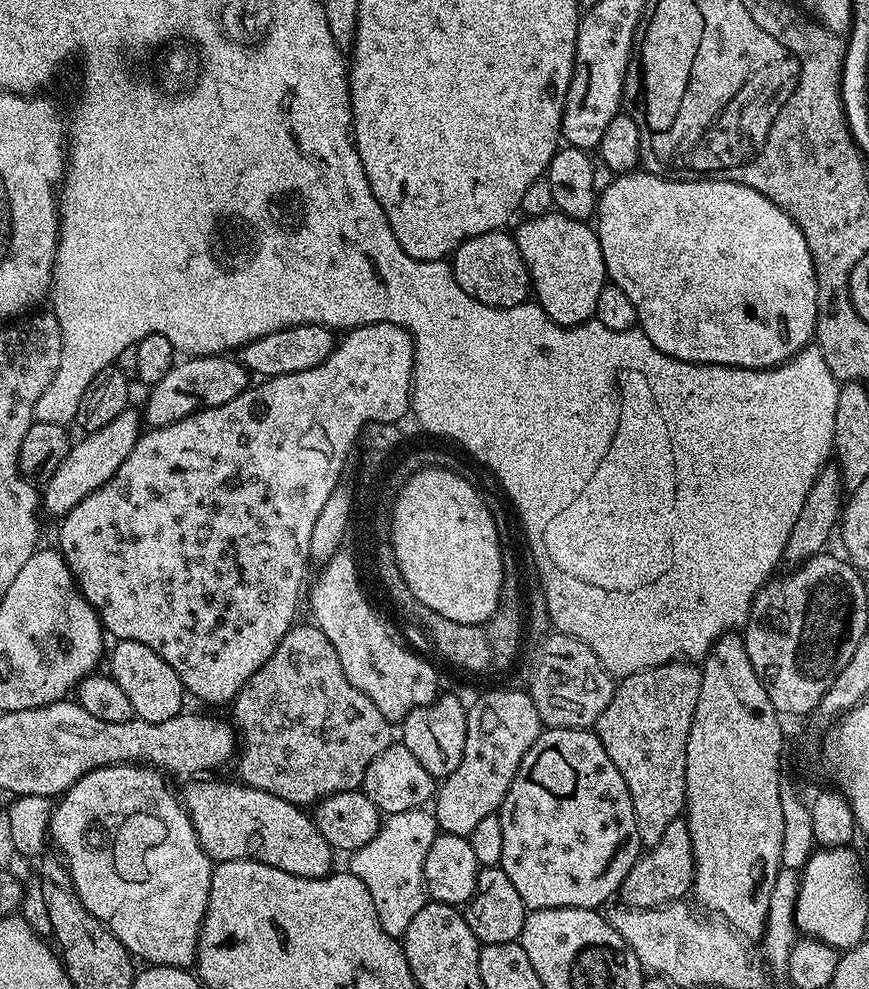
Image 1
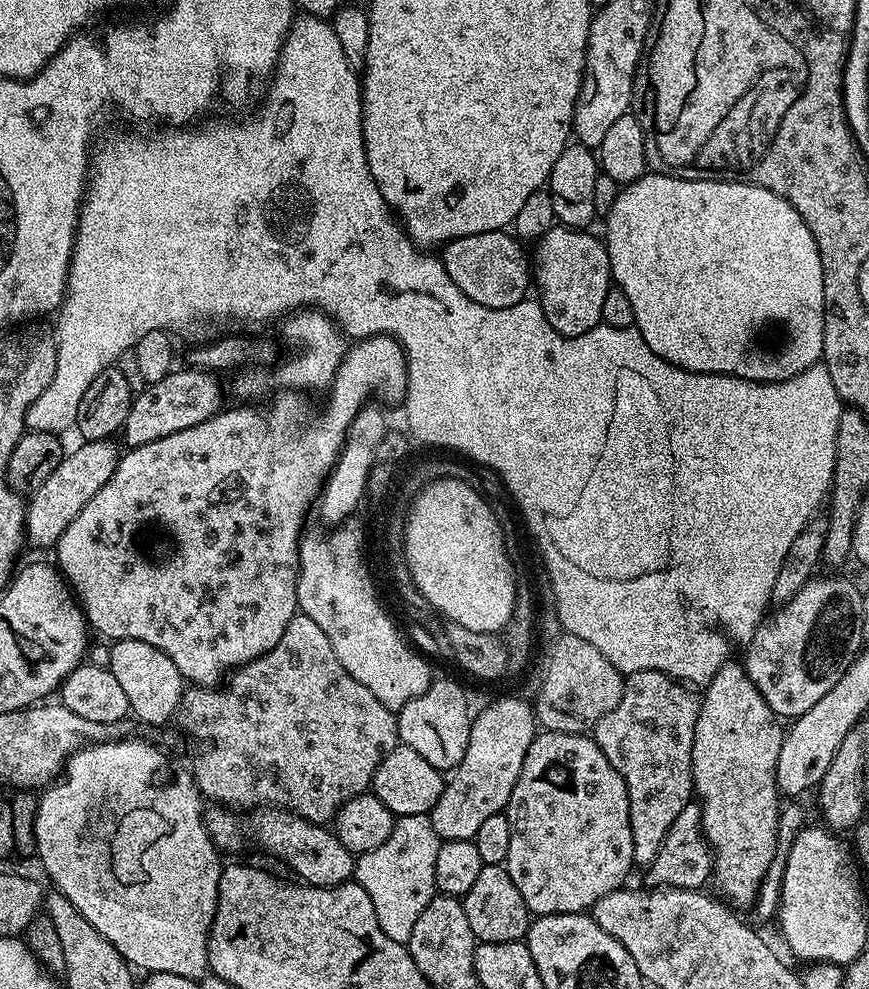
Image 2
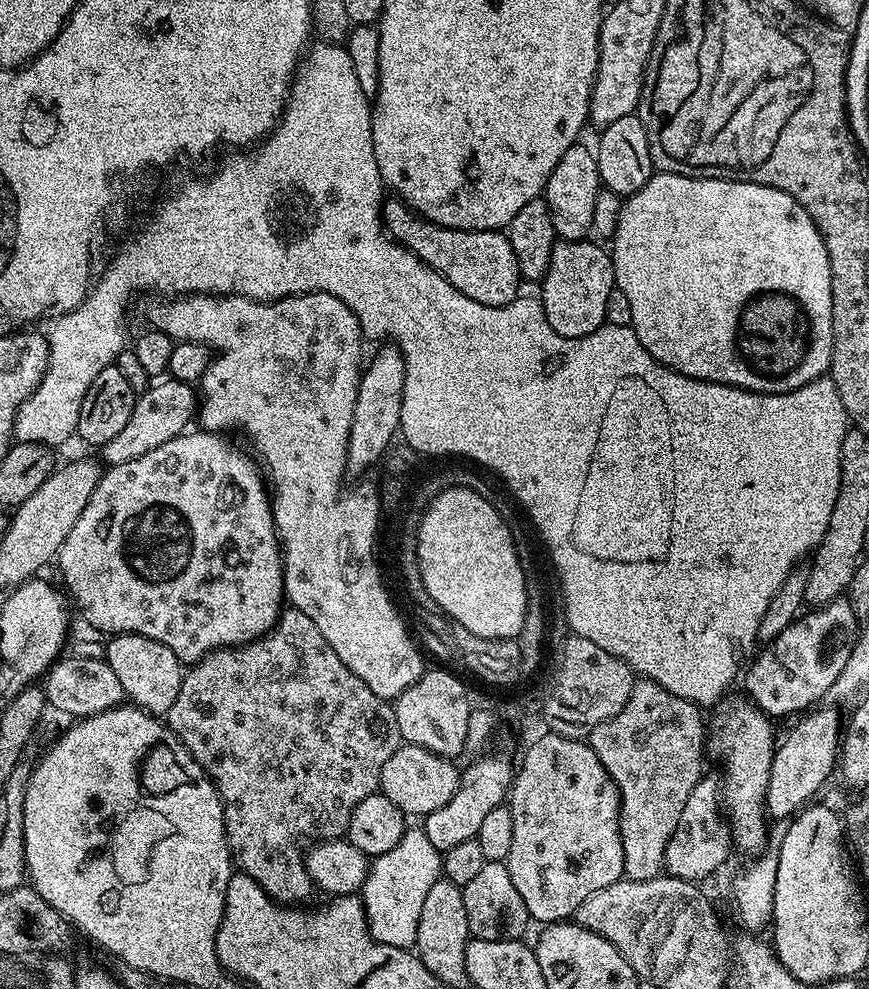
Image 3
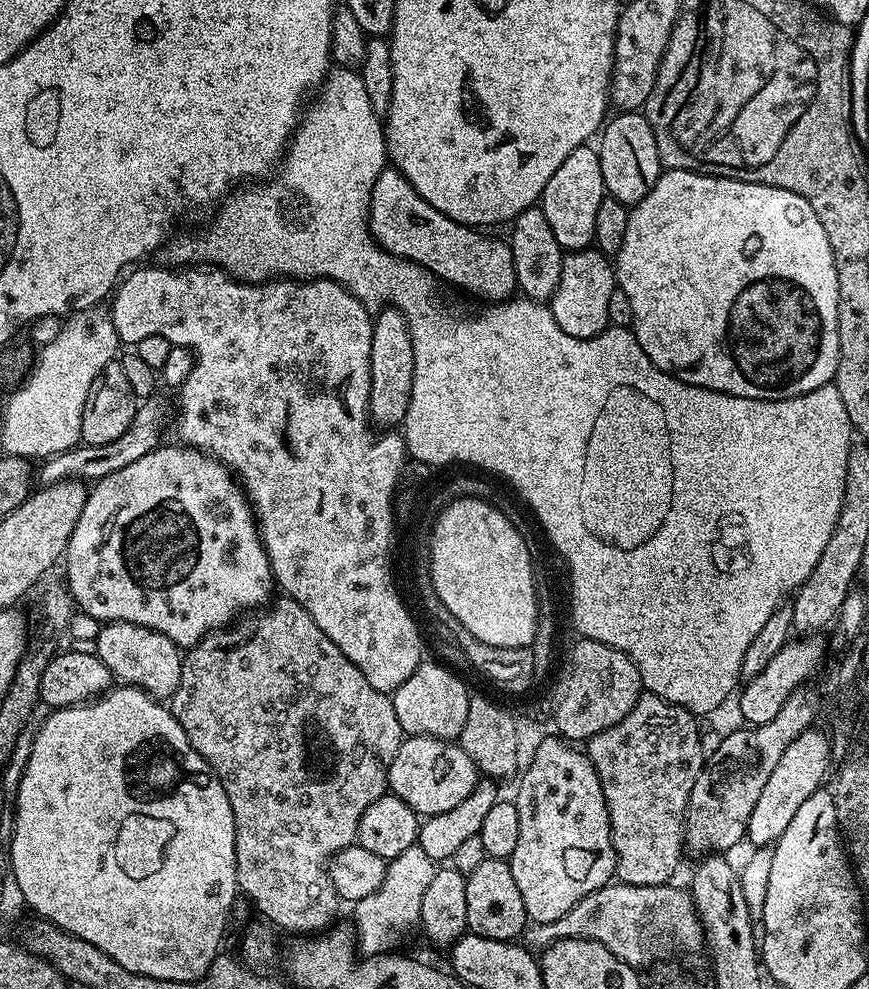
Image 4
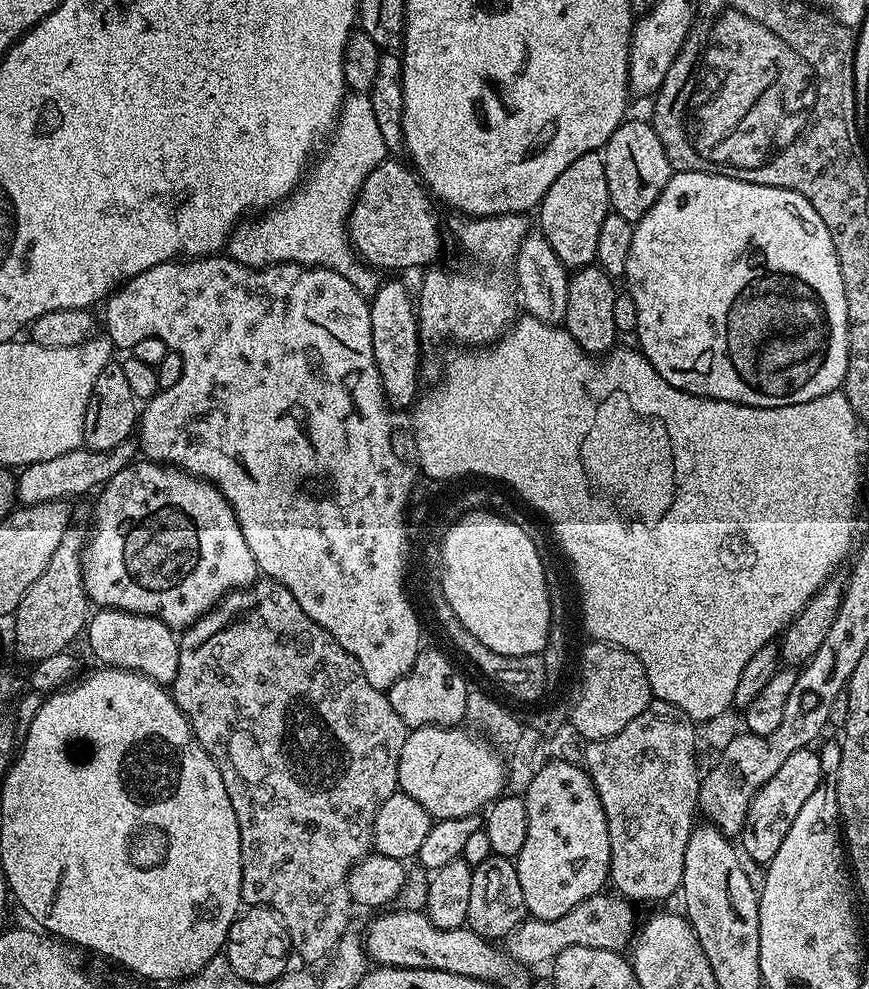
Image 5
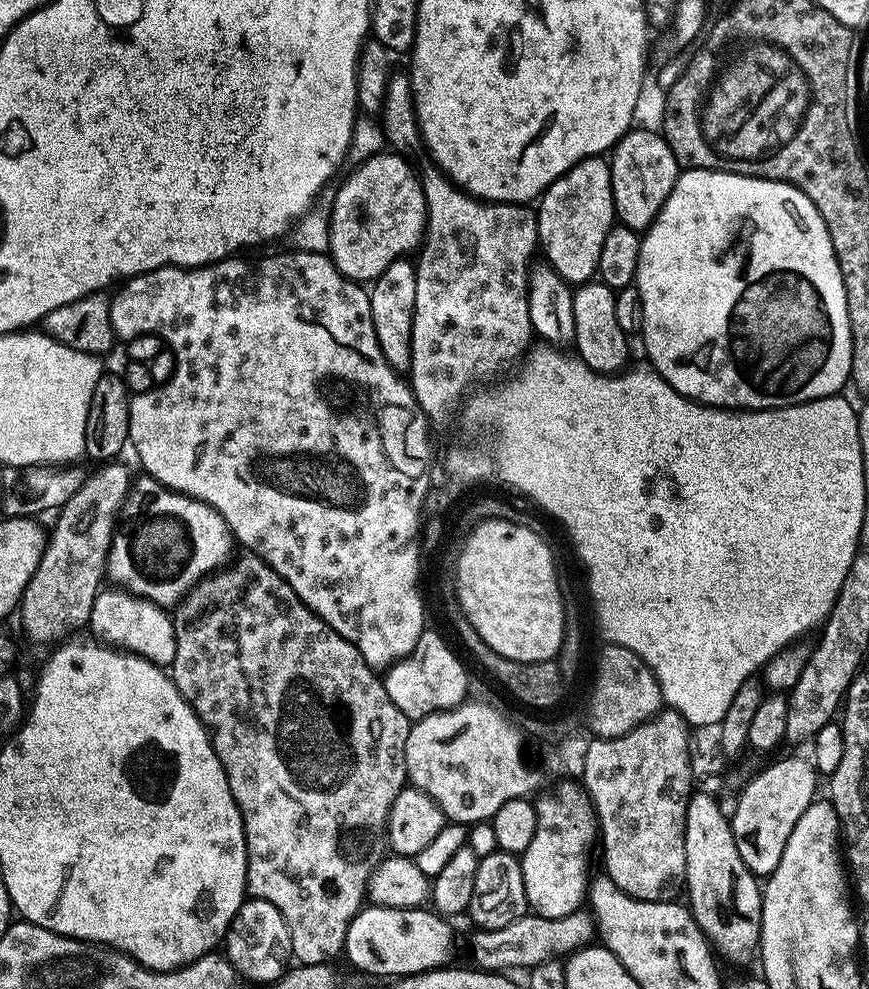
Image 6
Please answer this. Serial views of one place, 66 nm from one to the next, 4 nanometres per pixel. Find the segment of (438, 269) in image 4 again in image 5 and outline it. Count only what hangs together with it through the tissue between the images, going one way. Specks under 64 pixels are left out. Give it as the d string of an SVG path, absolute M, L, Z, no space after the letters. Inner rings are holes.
M385 158L368 175L366 182L362 182L352 211L348 213L348 238L357 257L377 270L423 269L431 265L440 252L442 220L440 224L437 205L419 175L407 163L399 164L392 159Z

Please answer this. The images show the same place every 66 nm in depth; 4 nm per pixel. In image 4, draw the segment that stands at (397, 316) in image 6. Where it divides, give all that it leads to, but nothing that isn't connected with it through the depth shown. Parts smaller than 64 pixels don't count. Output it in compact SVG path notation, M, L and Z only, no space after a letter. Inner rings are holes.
M394 307L379 309L372 321L370 342L370 402L371 423L380 430L396 430L410 410L410 390L414 390L414 346L404 315Z

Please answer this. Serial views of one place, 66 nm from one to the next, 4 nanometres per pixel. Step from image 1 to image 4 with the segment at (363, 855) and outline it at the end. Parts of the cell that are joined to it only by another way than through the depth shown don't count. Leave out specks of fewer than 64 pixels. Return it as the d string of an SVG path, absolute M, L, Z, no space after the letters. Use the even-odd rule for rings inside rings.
M413 846L402 850L398 858L388 861L386 878L382 878L382 886L370 894L370 898L362 898L355 901L356 942L359 951L364 956L379 956L387 953L392 944L392 939L399 932L408 932L419 925L422 914L422 898L426 895L426 889L430 886L430 878L434 878L437 861L431 860L419 846Z

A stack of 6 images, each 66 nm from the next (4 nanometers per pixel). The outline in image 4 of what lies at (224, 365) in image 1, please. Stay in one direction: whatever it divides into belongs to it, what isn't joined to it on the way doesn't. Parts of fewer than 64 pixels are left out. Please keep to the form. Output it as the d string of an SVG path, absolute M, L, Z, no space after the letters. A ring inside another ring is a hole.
M157 394L148 397L147 400L139 401L136 405L134 422L126 430L126 434L121 434L119 438L114 438L114 442L106 442L102 446L81 443L72 448L69 452L59 452L56 456L47 457L39 465L38 480L41 485L62 482L63 480L83 480L85 482L95 482L114 474L114 470L122 470L122 466L130 466L138 458L142 458L150 450L154 450L160 443L160 431L164 428L164 423L169 423L168 404Z

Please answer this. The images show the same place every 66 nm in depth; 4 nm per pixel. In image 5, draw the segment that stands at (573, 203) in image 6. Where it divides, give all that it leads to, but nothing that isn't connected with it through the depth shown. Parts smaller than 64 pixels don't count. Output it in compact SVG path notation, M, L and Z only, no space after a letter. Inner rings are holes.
M599 151L587 152L582 154L582 158L570 162L570 166L566 166L566 170L554 178L554 186L546 190L538 205L538 228L543 232L546 242L554 246L554 254L558 254L565 268L587 268L595 261L598 229L602 227L602 218L606 218L608 211L610 205L604 157Z

